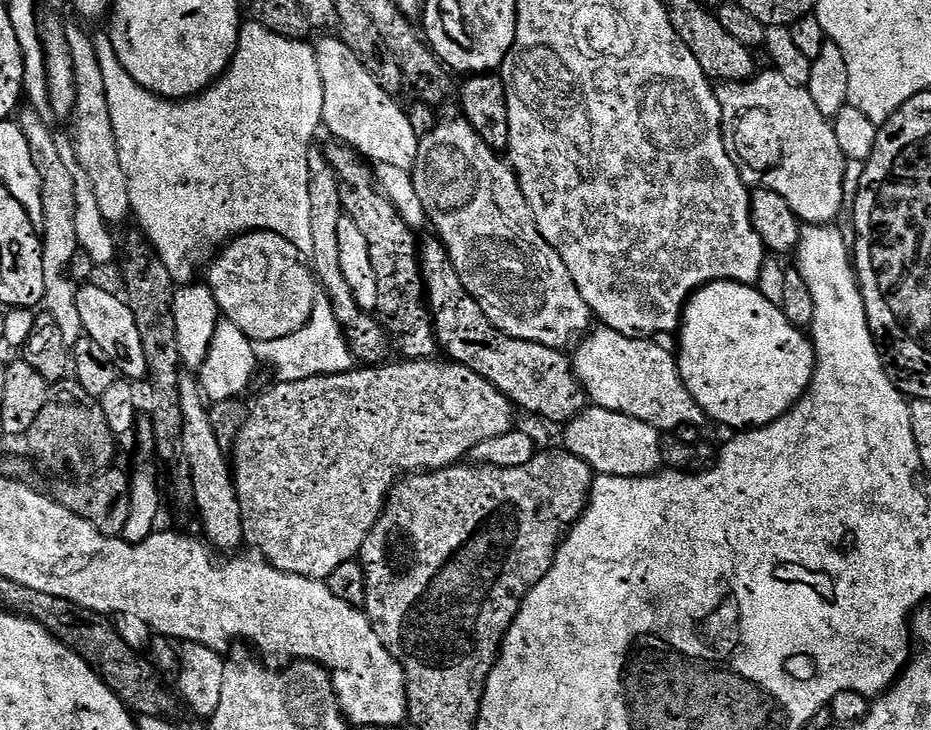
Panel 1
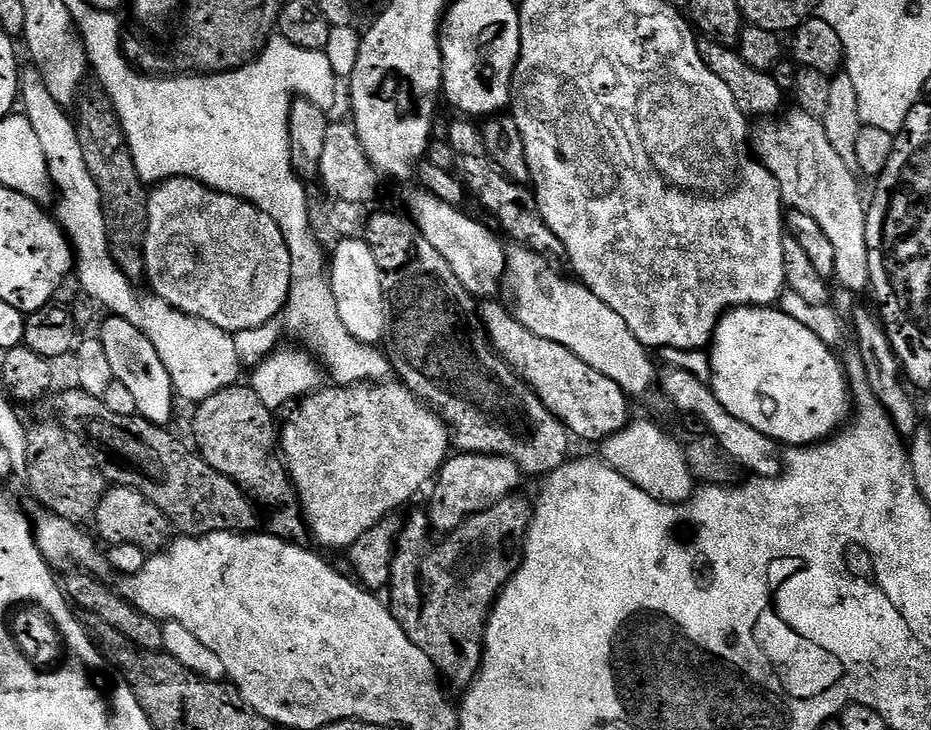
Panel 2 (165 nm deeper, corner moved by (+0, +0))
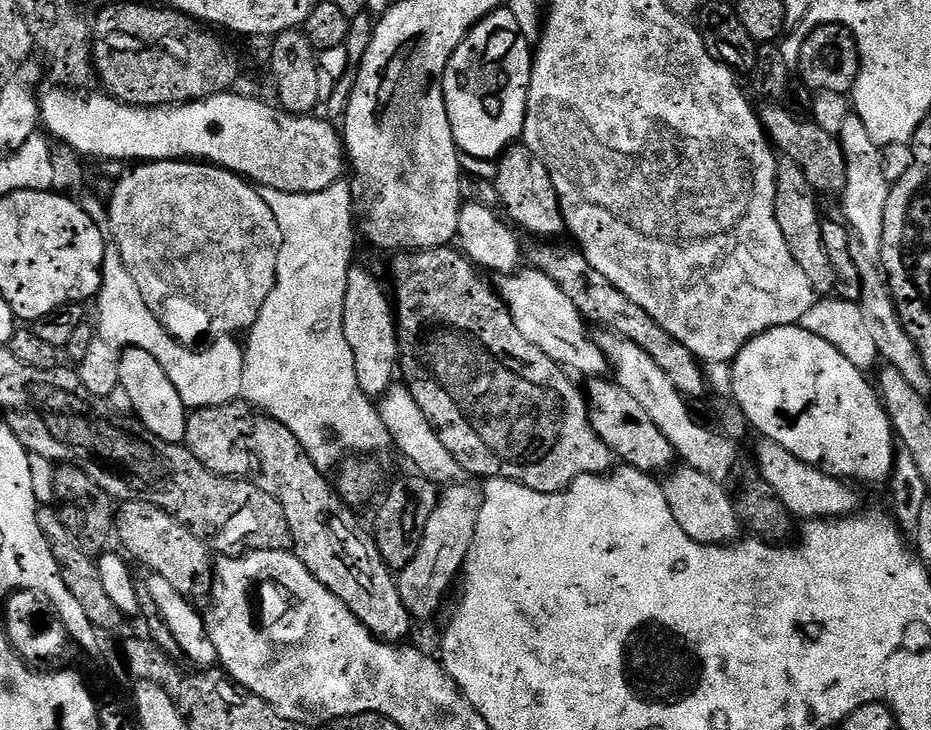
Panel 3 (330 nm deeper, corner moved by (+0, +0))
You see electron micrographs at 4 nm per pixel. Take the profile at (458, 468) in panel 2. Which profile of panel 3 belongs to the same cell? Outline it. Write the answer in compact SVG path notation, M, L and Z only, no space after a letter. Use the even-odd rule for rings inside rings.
M448 486L437 495L434 514L426 522L426 530L420 539L418 550L410 562L398 574L396 585L402 598L402 606L412 615L413 621L428 620L440 608L444 595L452 583L457 583L464 560L472 545L472 535L476 525L478 496L464 488Z

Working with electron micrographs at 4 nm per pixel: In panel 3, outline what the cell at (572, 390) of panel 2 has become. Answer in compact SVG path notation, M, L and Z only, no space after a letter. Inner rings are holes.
M592 378L587 381L586 399L588 401L588 417L590 426L602 442L610 449L617 461L629 468L649 474L664 474L673 467L677 459L676 451L666 442L666 434L654 426L650 414L642 410L642 406L631 394L626 394L622 386L612 378Z

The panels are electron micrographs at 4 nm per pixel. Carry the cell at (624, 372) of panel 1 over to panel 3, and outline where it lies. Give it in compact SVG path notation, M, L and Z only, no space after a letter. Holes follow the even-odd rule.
M757 439L756 464L760 476L780 495L782 506L797 521L834 520L853 515L860 504L851 483L837 477L819 472L814 466L794 458L786 446L778 446L773 440Z

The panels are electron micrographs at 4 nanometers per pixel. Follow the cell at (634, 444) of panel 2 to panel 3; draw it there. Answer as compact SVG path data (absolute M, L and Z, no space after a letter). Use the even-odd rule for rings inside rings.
M676 466L663 477L662 487L670 506L670 514L674 514L674 522L682 526L682 530L691 540L699 544L727 545L737 539L736 531L741 531L742 521L733 497L724 493L723 485L706 478L706 474L698 474L698 470Z

